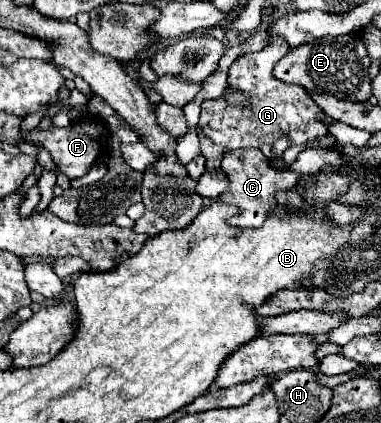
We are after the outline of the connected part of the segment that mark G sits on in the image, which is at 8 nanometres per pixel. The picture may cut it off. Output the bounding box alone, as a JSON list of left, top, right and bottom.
[200,35,328,151]

